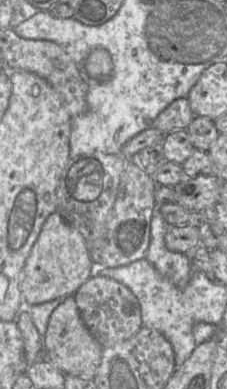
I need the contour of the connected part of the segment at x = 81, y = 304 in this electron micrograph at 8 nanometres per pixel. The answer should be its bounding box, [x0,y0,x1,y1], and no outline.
[73,274,143,348]

